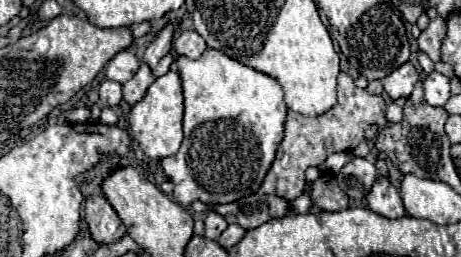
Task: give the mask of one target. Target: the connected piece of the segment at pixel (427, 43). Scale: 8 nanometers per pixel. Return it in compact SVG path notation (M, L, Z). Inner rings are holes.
M437 16L435 20L429 22L429 26L417 38L419 50L423 50L433 62L439 60L439 48L441 48L443 36L445 36L445 20L441 16Z

